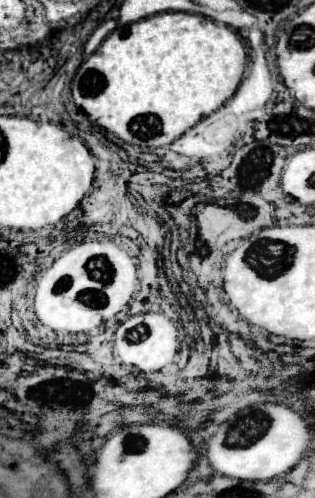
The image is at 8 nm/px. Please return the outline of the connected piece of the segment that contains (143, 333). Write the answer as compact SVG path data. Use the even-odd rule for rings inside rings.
M139 313L127 317L115 331L115 353L123 365L135 367L143 373L159 371L169 365L179 351L179 331L163 313Z

